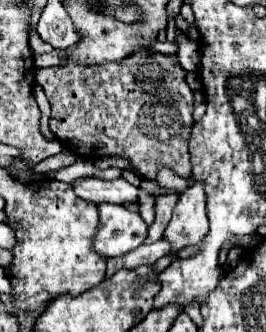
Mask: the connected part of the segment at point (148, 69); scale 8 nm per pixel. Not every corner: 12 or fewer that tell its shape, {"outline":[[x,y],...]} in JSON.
{"outline":[[177,55],[39,69],[79,159],[191,179]]}

